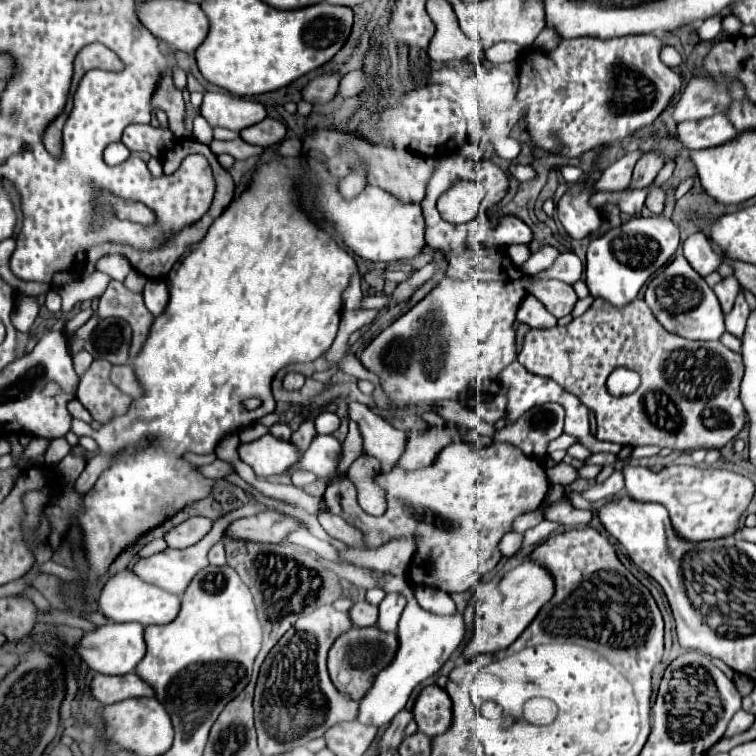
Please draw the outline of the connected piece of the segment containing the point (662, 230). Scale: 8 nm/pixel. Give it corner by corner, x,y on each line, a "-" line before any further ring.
633,216
621,226
611,228
599,240
591,240
587,248
585,282
591,298
601,298
613,308
625,308
631,304
651,274
675,254
679,246
679,228
673,224
671,216

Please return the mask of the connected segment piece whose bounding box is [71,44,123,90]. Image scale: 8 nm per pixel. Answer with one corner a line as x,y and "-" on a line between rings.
89,44
75,56
75,70
73,70
73,82
71,90
77,86
77,82
83,78
83,74
91,68
101,70
123,70
123,64
119,62
117,54
105,48
103,44

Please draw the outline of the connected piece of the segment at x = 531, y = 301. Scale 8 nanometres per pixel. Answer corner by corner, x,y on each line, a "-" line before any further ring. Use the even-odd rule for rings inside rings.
533,296
525,298
517,310
517,322
529,324
531,328
551,328
557,324
557,320
545,310
541,302
537,302

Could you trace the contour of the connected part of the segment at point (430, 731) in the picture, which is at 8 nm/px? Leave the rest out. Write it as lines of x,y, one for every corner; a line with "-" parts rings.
427,686
419,694
413,706
413,718
419,726
419,732
429,738
449,730
453,720
453,704
449,694
439,686

